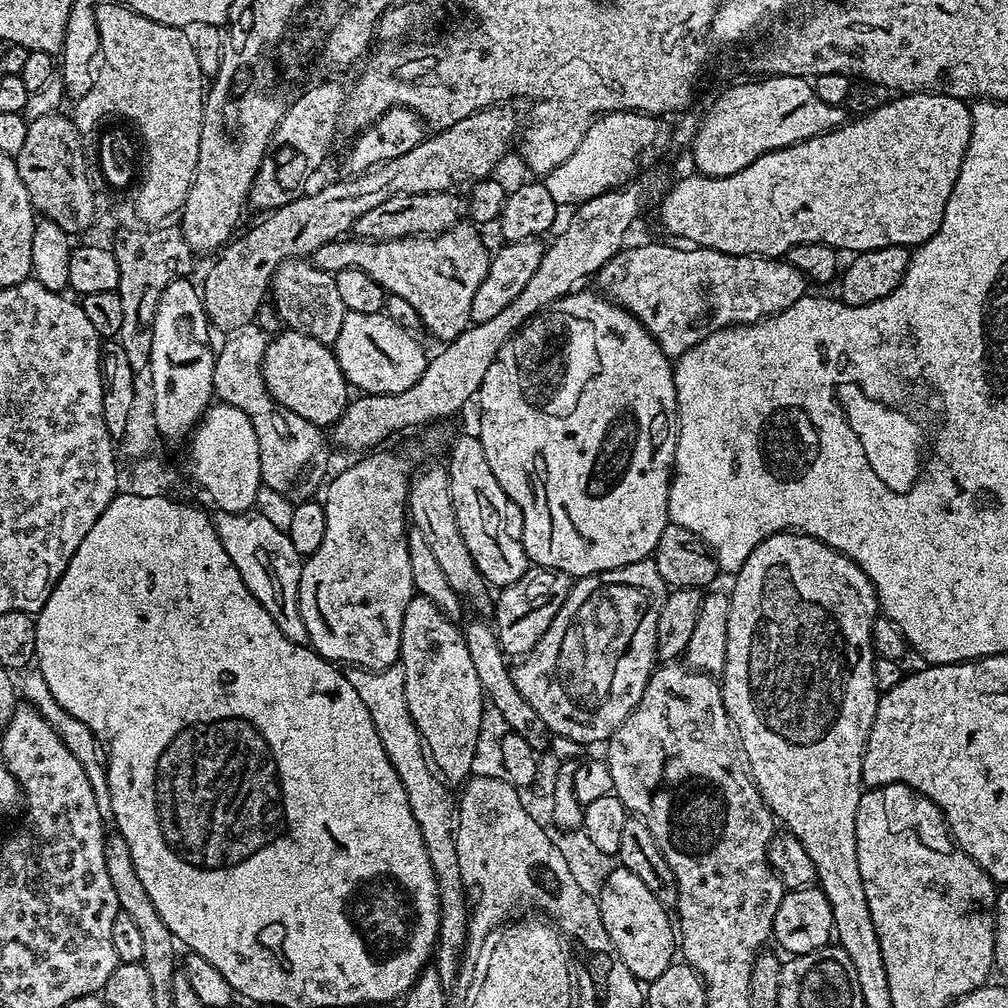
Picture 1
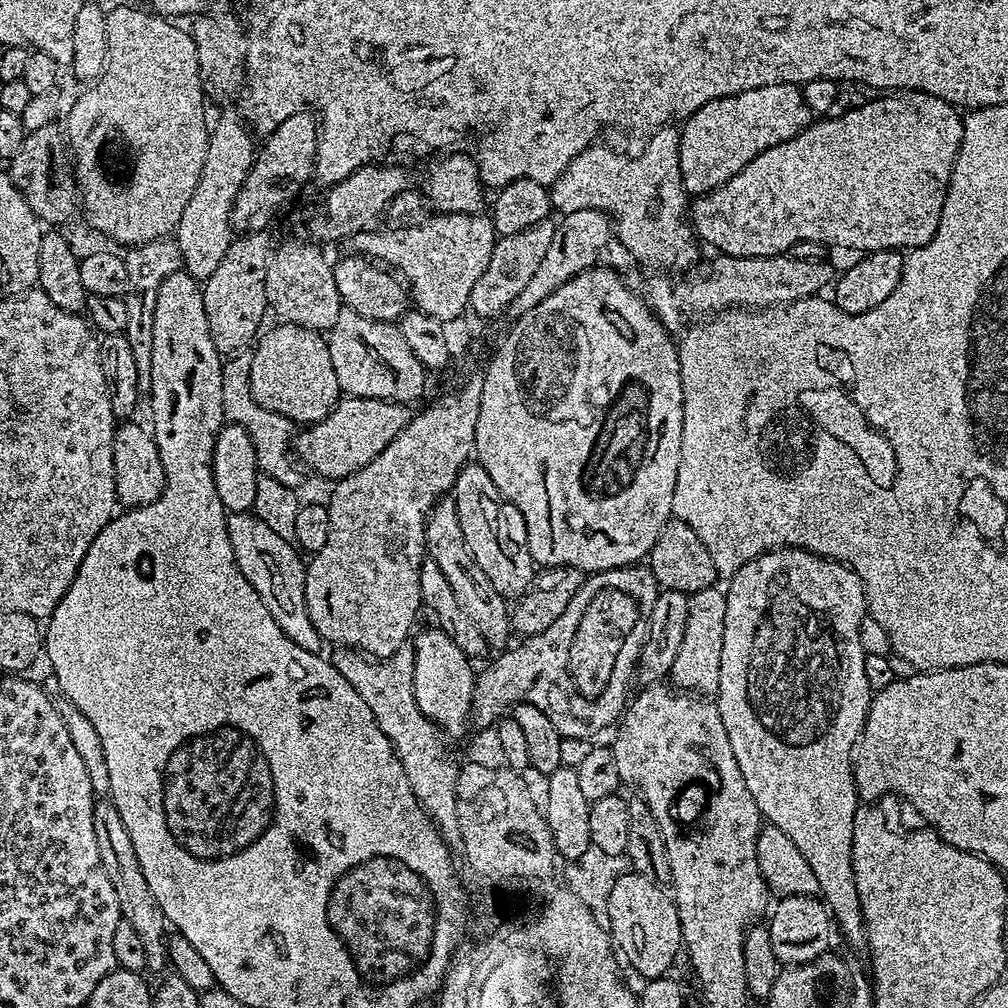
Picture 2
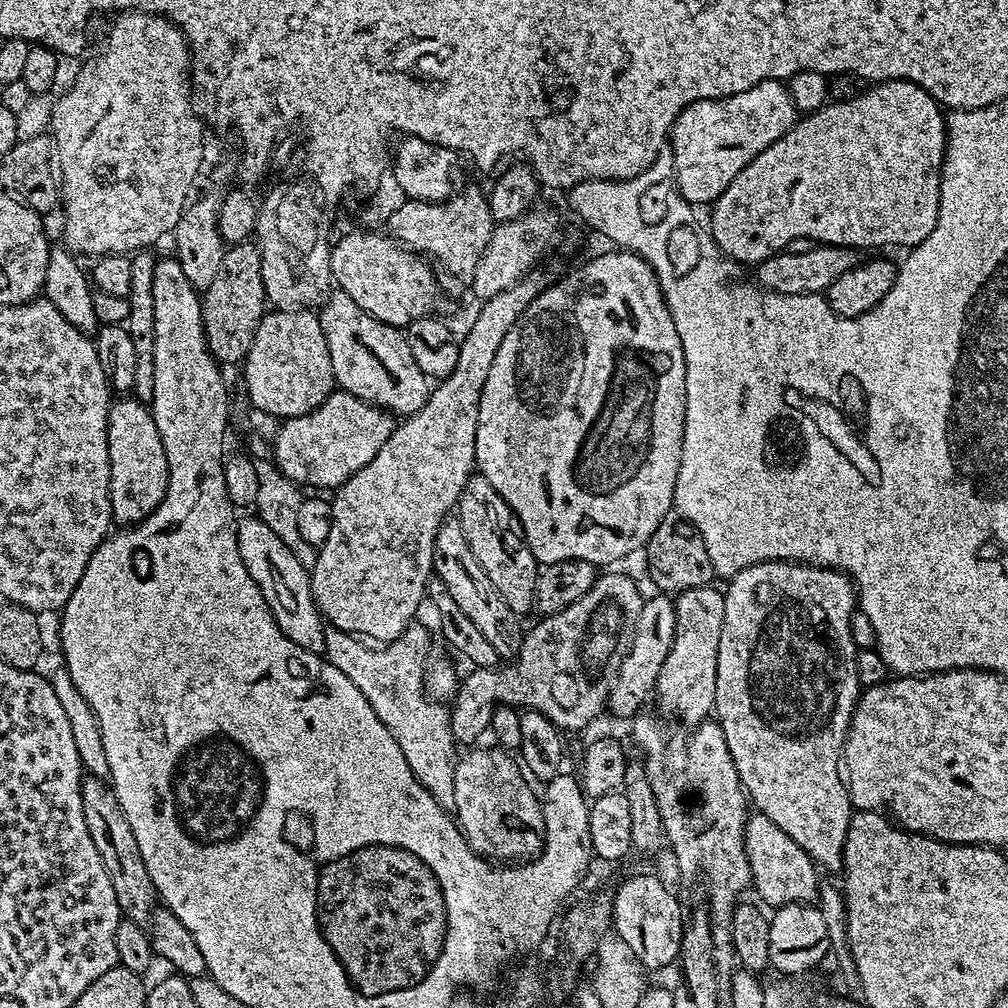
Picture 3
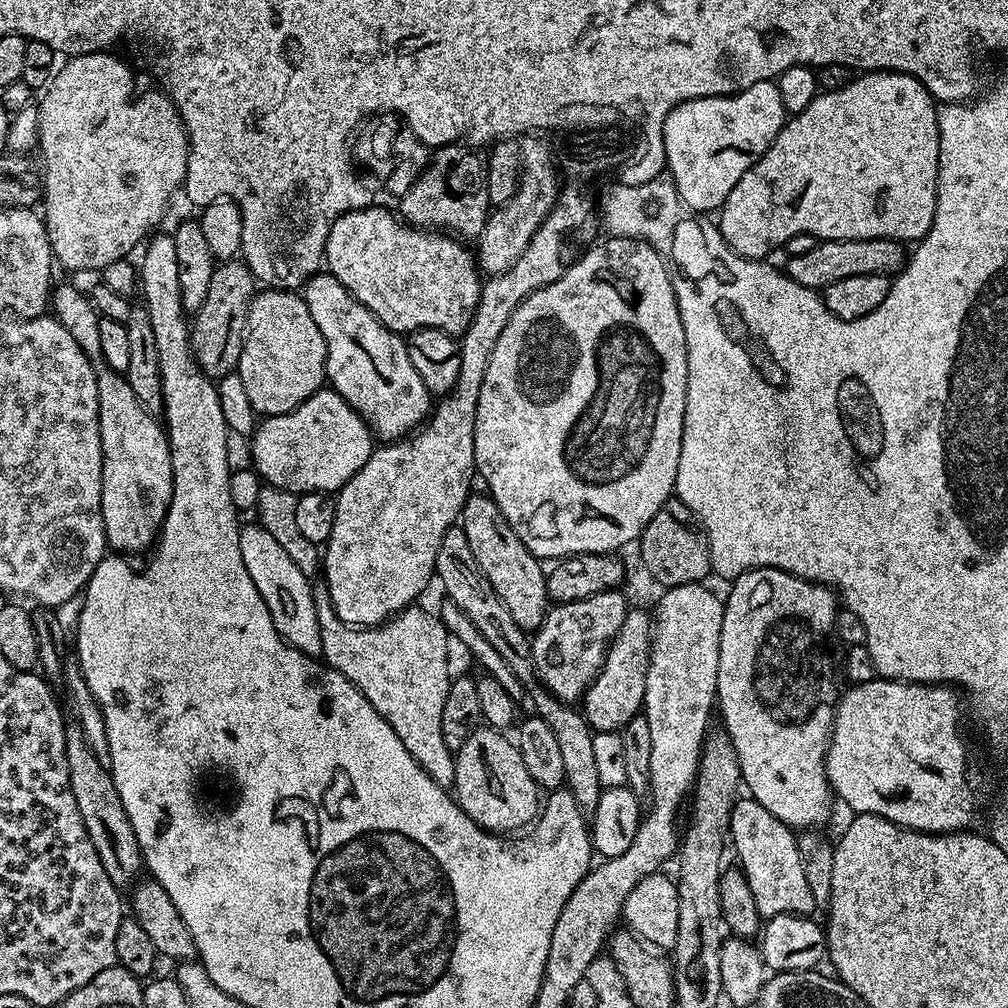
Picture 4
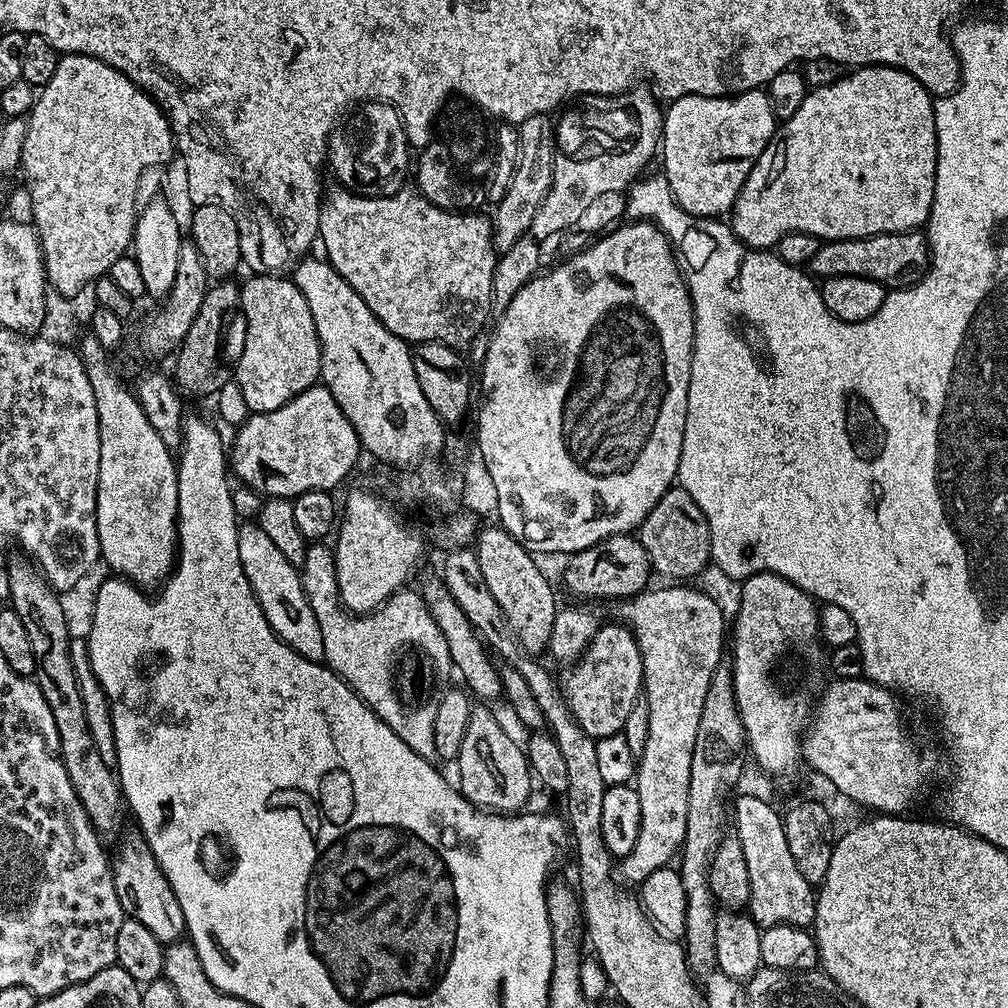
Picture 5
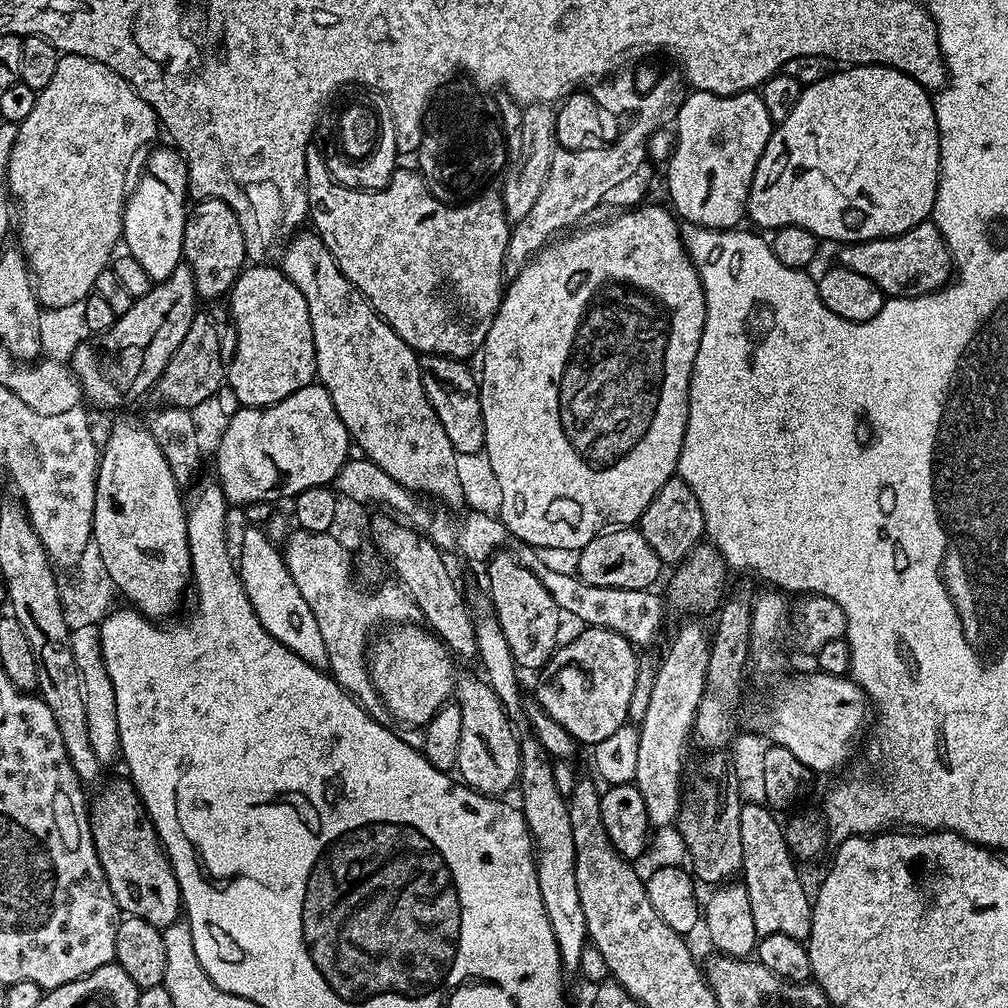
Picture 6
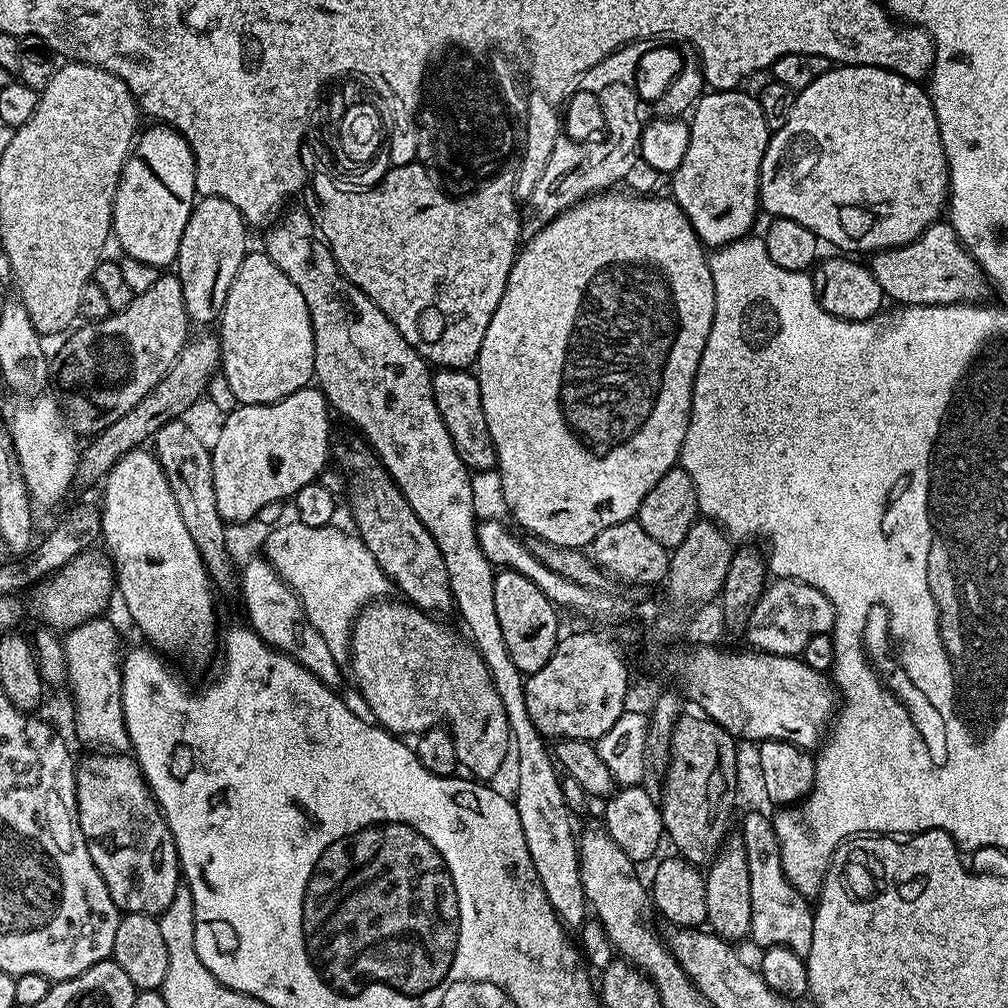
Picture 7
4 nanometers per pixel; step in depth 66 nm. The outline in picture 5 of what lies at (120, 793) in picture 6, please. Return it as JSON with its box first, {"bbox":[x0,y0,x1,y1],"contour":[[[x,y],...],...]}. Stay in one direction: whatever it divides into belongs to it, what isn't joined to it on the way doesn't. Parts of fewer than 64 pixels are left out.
{"bbox":[112,830,186,944],"contour":[[[132,830],[128,840],[123,840],[119,841],[115,849],[116,856],[114,852],[112,877],[114,890],[118,890],[118,902],[125,917],[142,922],[142,926],[146,926],[146,930],[150,930],[150,934],[154,934],[154,938],[158,938],[161,944],[175,944],[186,932],[182,906],[178,906],[178,898],[174,898],[174,890],[166,874],[162,874],[150,846],[139,831]]]}

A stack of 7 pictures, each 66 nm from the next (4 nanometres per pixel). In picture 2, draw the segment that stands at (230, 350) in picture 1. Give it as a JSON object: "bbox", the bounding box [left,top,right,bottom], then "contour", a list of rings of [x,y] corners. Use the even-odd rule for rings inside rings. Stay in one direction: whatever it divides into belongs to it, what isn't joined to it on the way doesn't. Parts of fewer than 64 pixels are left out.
{"bbox":[222,354,301,489],"contour":[[[244,354],[223,361],[222,406],[225,421],[242,426],[242,430],[250,434],[250,442],[254,446],[256,455],[256,467],[261,473],[295,489],[300,480],[301,469],[294,463],[294,425],[290,418],[282,414],[274,414],[274,410],[266,410],[254,399],[250,390],[248,362],[249,357]],[[292,460],[294,465],[292,465]]]}

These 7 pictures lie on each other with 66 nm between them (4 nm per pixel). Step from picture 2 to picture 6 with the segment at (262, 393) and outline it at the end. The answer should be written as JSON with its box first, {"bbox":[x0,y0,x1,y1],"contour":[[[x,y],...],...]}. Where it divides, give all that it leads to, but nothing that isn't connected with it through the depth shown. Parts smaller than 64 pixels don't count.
{"bbox":[226,263,316,408],"contour":[[[258,263],[245,267],[230,293],[230,324],[232,320],[236,327],[236,353],[226,364],[226,384],[233,388],[238,402],[246,408],[267,408],[270,404],[282,402],[282,398],[316,380],[316,347],[306,298],[302,298],[302,290],[298,290],[279,267],[272,267]]]}

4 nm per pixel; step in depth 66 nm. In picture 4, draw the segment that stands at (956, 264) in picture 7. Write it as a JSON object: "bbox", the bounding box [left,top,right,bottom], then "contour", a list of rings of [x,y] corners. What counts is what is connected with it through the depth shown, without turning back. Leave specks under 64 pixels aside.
{"bbox":[788,240,906,290],"contour":[[[822,240],[806,254],[788,256],[788,277],[807,288],[823,290],[842,278],[854,278],[858,274],[878,274],[891,277],[906,263],[906,248],[899,240]]]}

